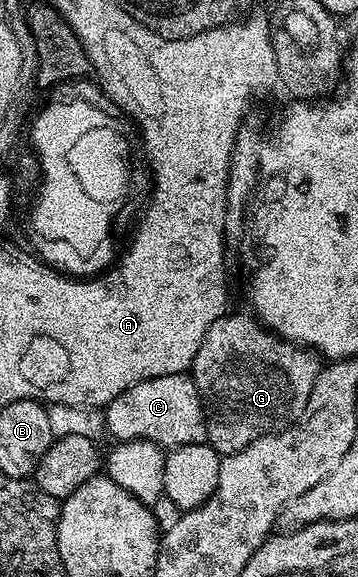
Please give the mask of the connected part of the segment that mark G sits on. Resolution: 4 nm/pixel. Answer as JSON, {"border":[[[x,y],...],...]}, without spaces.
{"border":[[[228,312],[224,314],[222,318],[214,319],[213,324],[209,324],[209,328],[205,332],[205,340],[201,340],[201,348],[197,348],[197,356],[193,360],[193,364],[189,371],[192,380],[195,381],[196,388],[199,389],[199,397],[202,398],[205,407],[207,416],[207,442],[216,450],[216,452],[218,452],[218,454],[220,454],[220,456],[241,452],[241,448],[253,444],[253,440],[257,440],[261,436],[278,431],[280,427],[290,423],[292,420],[302,418],[303,411],[307,409],[309,396],[313,392],[313,384],[317,380],[317,376],[321,369],[320,359],[316,357],[310,349],[300,348],[268,332],[250,313],[247,314],[234,314],[234,312]]]}

